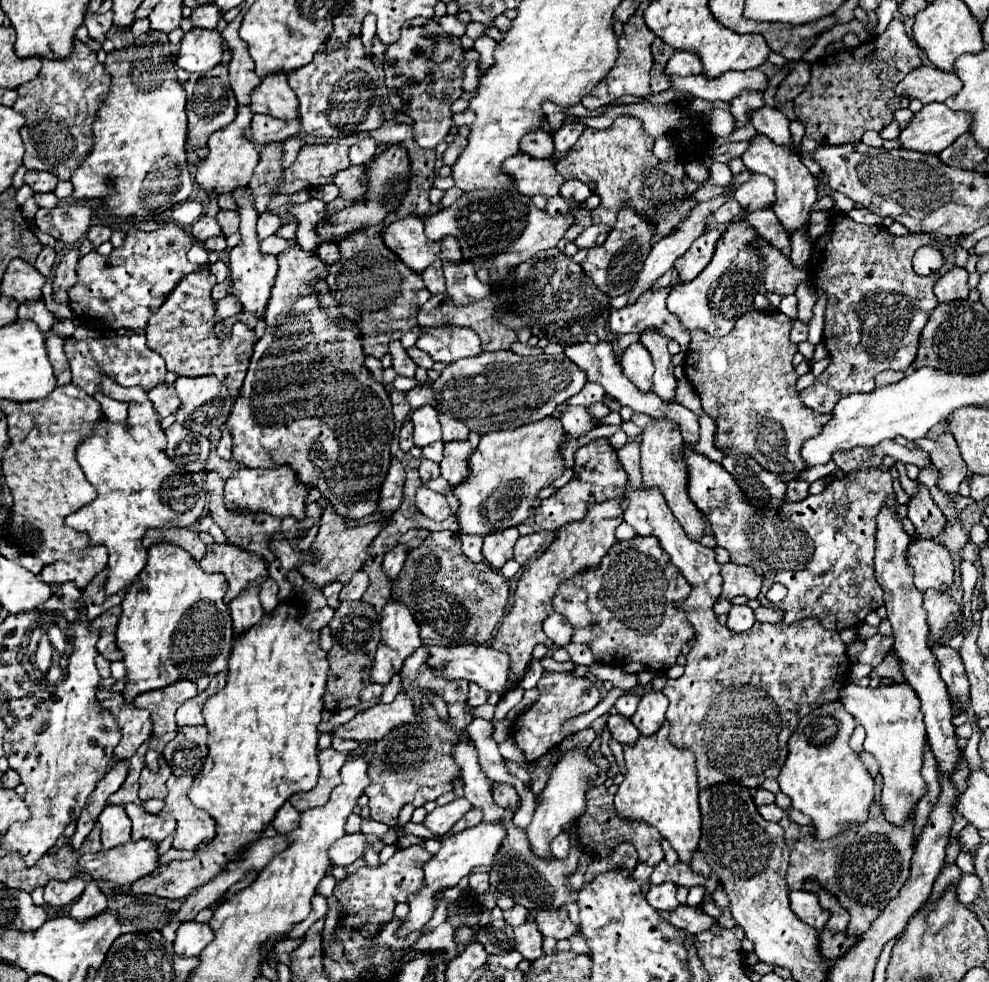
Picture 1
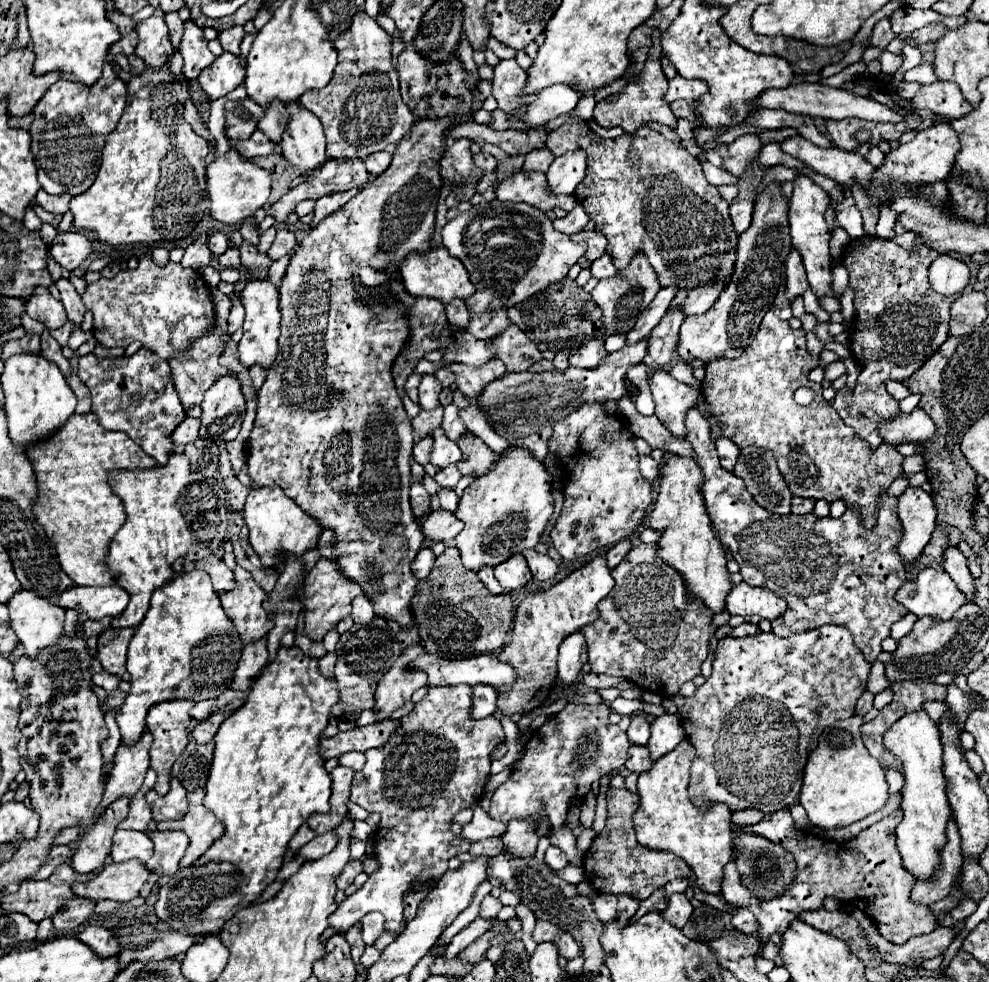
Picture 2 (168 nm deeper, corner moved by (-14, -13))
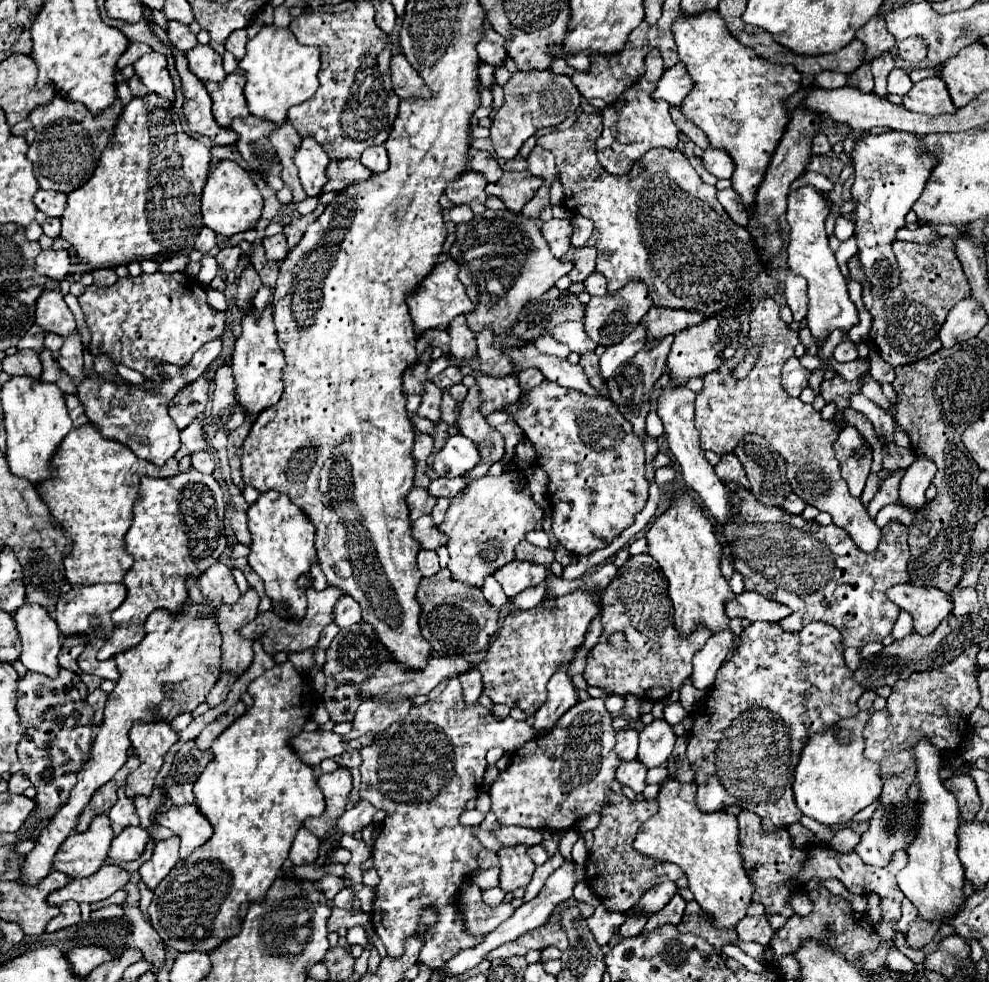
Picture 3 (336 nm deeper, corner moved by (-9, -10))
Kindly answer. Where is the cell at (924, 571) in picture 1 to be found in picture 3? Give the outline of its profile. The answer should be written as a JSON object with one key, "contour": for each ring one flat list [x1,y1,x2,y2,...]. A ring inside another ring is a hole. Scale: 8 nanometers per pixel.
{"contour":[[895,585,887,591,889,601,913,617,913,631,929,635,951,613,953,601,939,589,927,589,917,585]]}

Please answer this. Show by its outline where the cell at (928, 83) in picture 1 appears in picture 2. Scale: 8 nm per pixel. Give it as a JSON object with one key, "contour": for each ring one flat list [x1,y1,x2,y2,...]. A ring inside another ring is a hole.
{"contour":[[934,82,922,86,918,94,912,98,914,110,928,108,936,116,960,118,972,110,972,106,964,100,960,88,954,82]]}

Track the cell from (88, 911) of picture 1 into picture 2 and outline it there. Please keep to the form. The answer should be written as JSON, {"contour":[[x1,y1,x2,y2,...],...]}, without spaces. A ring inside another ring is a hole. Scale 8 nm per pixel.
{"contour":[[86,926,82,932,76,934,82,942,86,942,98,956,116,956,120,952,120,942,112,934,112,930,104,926]]}

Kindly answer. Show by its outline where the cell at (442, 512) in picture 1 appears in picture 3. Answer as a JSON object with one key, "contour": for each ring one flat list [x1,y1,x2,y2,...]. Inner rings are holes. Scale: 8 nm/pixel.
{"contour":[[423,515,413,523,413,535,415,541,419,541,421,549,437,549,447,541,447,537,433,525,429,515]]}

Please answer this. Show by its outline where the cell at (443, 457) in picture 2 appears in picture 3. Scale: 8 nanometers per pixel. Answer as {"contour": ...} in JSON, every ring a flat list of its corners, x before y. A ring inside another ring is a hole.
{"contour":[[459,433,449,437,445,447,435,455,433,469,441,477,463,477,467,471,477,467,479,461,481,457,477,445]]}

